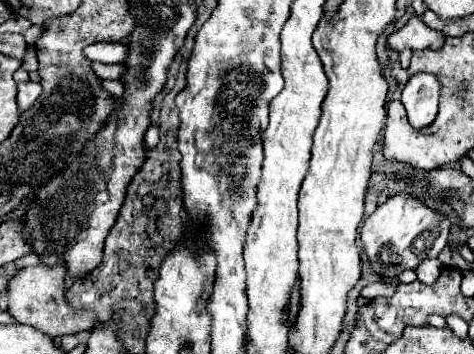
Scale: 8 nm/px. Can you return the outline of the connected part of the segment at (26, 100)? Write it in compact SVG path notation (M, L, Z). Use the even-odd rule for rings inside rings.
M24 82L24 84L18 84L18 108L20 110L28 110L36 100L38 96L42 94L42 88L38 82Z

